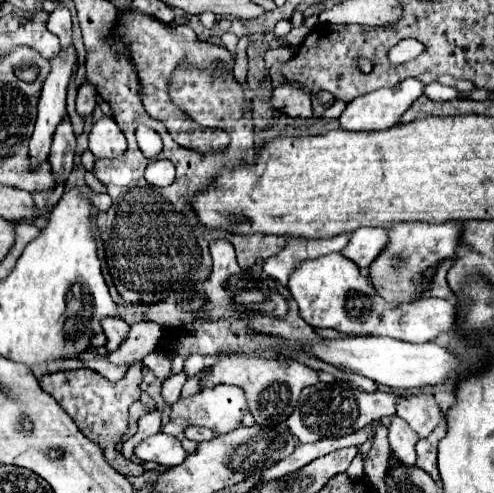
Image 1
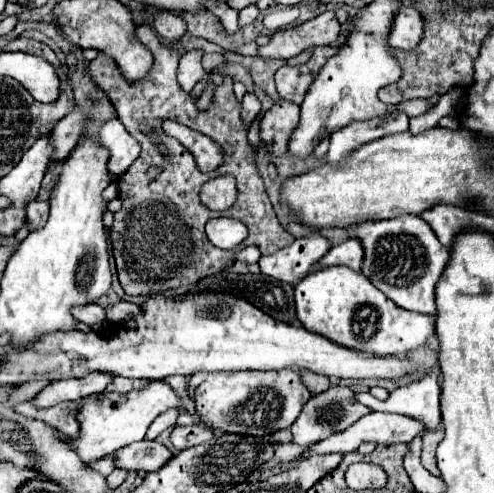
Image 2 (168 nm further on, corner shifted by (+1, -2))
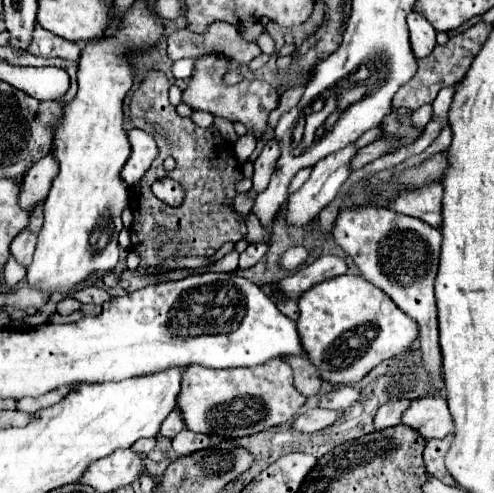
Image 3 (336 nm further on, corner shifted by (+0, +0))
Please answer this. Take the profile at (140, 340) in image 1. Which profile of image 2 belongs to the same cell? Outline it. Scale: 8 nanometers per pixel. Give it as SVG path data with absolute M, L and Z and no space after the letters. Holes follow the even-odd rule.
M95 371L95 373L79 377L79 379L51 381L43 391L39 391L35 405L37 407L53 407L63 401L85 399L89 395L97 395L99 391L105 391L105 387L111 381L113 381L113 375L107 375L103 371Z

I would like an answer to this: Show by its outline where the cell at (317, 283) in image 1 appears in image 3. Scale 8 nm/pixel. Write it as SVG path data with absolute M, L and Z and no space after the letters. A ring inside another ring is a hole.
M340 275L314 285L298 299L298 307L300 317L296 325L300 341L304 345L304 353L308 353L308 359L312 359L312 365L316 365L320 379L332 385L358 383L382 361L404 353L410 347L410 343L418 337L418 325L408 315L404 315L382 289L378 289L360 275Z

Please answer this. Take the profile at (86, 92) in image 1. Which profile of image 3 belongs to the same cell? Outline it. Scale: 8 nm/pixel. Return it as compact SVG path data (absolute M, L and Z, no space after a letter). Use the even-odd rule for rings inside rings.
M48 153L36 165L32 165L32 169L28 171L28 175L20 185L20 205L24 205L28 213L32 213L36 207L44 203L50 191L50 181L54 179L56 173L58 173L58 163L54 161L52 153Z

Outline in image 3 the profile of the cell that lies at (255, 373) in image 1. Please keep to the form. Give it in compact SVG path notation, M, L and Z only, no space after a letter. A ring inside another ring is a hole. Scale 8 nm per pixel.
M284 359L266 361L248 369L204 369L190 365L182 373L182 389L176 399L176 407L182 415L186 429L204 435L218 435L224 439L236 439L254 435L280 423L292 421L292 417L306 403L292 385L292 369Z

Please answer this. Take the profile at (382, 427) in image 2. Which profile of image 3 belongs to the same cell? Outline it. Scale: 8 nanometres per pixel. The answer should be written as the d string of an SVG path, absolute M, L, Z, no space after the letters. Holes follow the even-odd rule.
M440 393L414 399L410 409L402 415L402 423L416 429L426 439L442 439L452 433L452 415L448 411L448 401Z

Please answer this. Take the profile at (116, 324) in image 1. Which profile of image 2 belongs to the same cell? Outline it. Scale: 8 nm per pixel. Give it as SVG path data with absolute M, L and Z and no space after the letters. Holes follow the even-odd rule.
M83 305L81 309L77 307L75 313L77 313L77 319L87 325L97 325L105 321L105 309L99 305Z

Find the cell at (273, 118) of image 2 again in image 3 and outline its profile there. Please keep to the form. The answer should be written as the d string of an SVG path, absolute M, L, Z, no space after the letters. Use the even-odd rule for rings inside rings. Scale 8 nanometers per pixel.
M268 141L264 151L260 153L260 157L254 163L254 177L252 177L252 181L254 181L252 191L254 193L260 193L260 191L264 191L268 187L268 181L270 181L274 169L276 169L278 157L280 157L278 143L276 141Z

